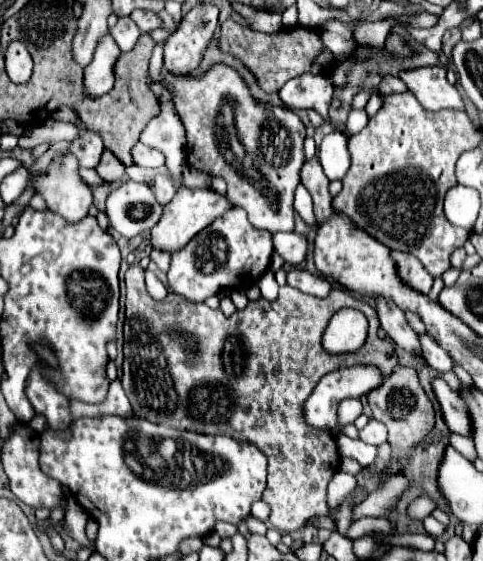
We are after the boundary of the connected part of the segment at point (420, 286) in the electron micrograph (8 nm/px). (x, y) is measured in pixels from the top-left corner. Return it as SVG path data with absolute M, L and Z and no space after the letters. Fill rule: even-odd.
M394 251L392 257L396 259L398 263L398 273L400 277L410 283L416 291L420 293L430 293L432 289L432 275L424 269L424 265L414 257L414 255L408 255L408 253L400 253L400 251Z

